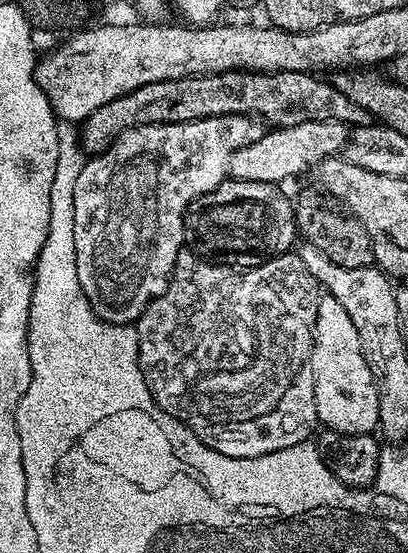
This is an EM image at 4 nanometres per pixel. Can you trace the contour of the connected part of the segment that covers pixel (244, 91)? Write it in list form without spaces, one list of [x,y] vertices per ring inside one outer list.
[[[232,69],[226,73],[210,73],[207,77],[184,77],[159,83],[147,83],[147,87],[139,87],[119,99],[111,99],[111,103],[103,103],[99,111],[85,118],[79,129],[81,147],[86,154],[104,153],[113,140],[125,129],[134,129],[136,125],[158,125],[159,123],[187,123],[219,115],[243,115],[248,113],[278,129],[295,127],[308,121],[345,121],[355,113],[353,102],[345,98],[332,84],[320,81],[320,76],[312,72],[292,73],[255,73],[252,69]]]

